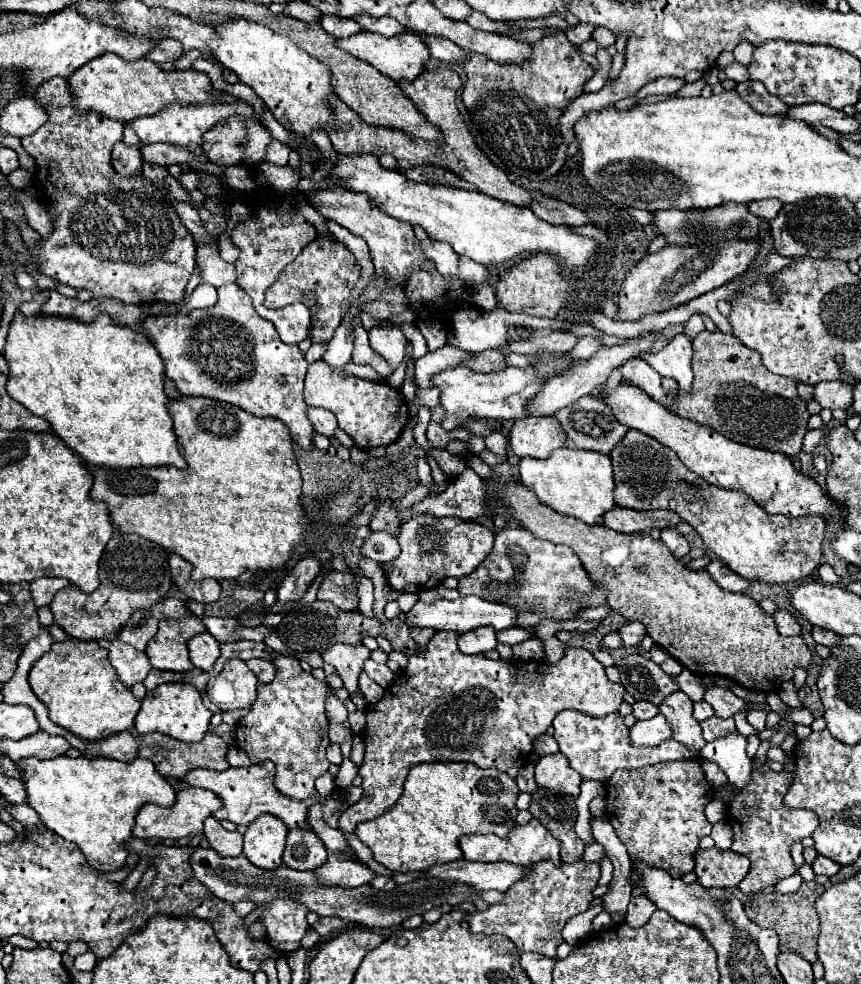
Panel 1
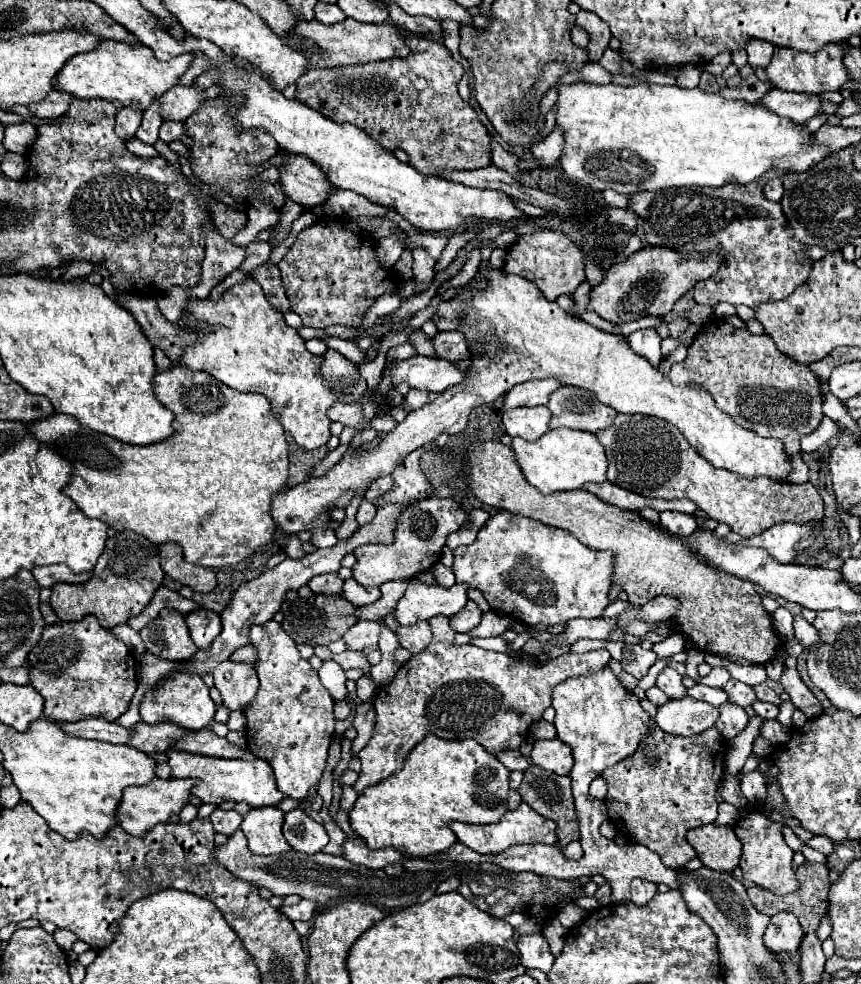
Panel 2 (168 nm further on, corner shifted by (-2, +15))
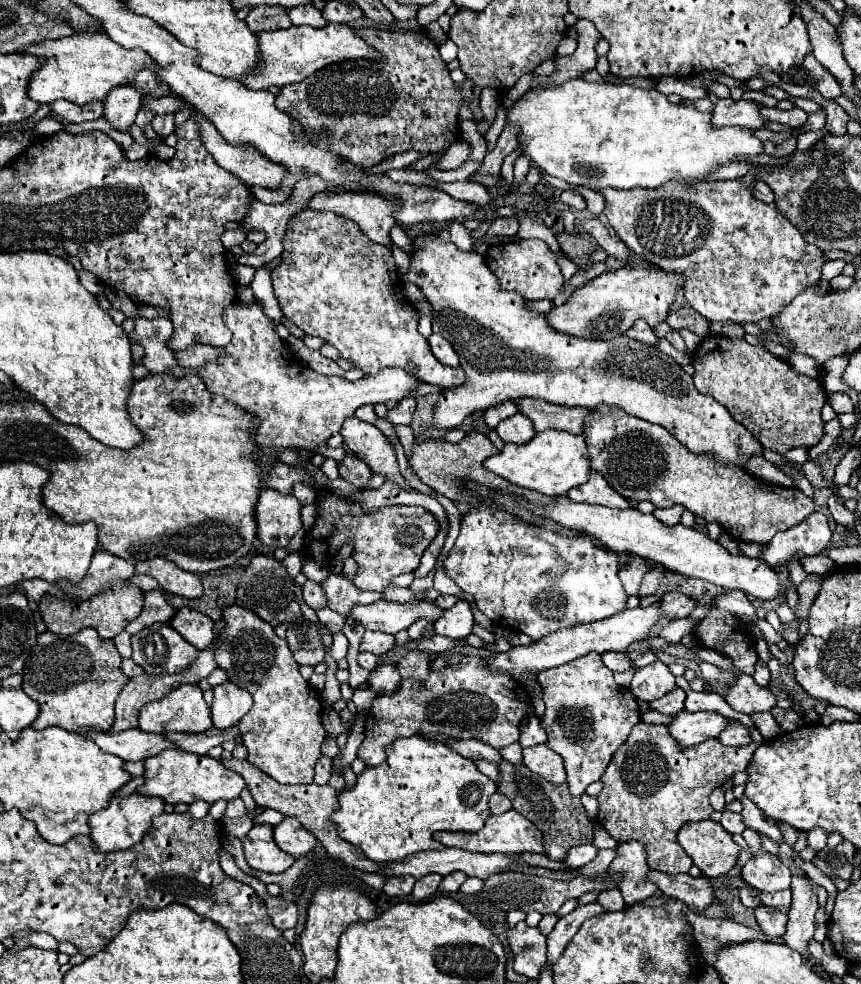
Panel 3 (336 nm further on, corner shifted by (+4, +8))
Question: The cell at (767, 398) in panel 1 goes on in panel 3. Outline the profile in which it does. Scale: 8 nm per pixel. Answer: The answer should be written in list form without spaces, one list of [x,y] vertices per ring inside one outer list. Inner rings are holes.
[[[710,335],[700,343],[692,365],[696,369],[696,389],[720,401],[766,449],[784,455],[792,447],[810,449],[824,437],[820,411],[826,403],[826,391],[822,383],[796,373],[786,361],[774,357],[764,347],[750,345],[744,339],[732,341]]]

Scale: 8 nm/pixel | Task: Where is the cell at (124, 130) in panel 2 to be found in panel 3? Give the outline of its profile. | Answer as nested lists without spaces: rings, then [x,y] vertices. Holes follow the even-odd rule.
[[[132,85],[116,87],[116,91],[110,91],[108,99],[104,99],[104,117],[114,129],[126,131],[136,119],[140,103],[142,95]]]

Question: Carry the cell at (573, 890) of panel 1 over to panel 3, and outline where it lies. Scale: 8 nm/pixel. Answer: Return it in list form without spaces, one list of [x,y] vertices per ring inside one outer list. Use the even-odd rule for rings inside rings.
[[[580,845],[580,847],[572,847],[572,851],[564,861],[568,867],[577,869],[591,862],[596,857],[596,853],[598,849],[594,845]]]

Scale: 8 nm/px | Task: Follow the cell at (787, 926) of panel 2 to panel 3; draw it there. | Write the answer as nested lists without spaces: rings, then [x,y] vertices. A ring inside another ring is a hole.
[[[758,905],[754,909],[754,915],[756,915],[756,921],[758,925],[762,927],[762,931],[768,935],[768,937],[782,937],[784,931],[786,931],[786,913],[782,911],[776,911],[772,907],[766,907],[766,905]]]

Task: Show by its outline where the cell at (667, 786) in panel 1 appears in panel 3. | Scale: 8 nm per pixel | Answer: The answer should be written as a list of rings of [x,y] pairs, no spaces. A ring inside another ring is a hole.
[[[640,721],[632,727],[628,739],[618,747],[602,775],[604,789],[596,797],[596,821],[618,843],[644,843],[652,869],[662,873],[688,873],[692,859],[676,841],[676,833],[690,821],[704,821],[710,817],[712,807],[708,795],[716,787],[722,787],[736,771],[744,771],[756,747],[756,743],[748,747],[724,747],[718,739],[680,747],[666,725],[648,725]]]

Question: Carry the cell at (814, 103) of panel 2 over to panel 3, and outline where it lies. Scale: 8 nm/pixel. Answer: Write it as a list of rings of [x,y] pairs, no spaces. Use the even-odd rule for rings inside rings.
[[[710,95],[714,103],[712,109],[712,127],[742,127],[742,129],[760,129],[766,121],[760,115],[760,107],[754,101],[734,101],[718,99]]]

